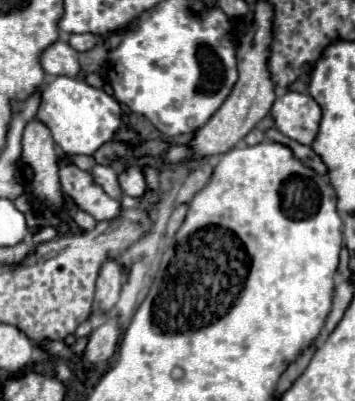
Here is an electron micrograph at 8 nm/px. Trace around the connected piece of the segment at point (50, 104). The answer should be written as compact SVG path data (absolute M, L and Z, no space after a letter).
M56 76L42 88L40 94L42 98L36 118L50 128L56 146L64 154L94 154L104 142L112 140L116 130L122 126L120 104L104 90L92 88L84 80Z

